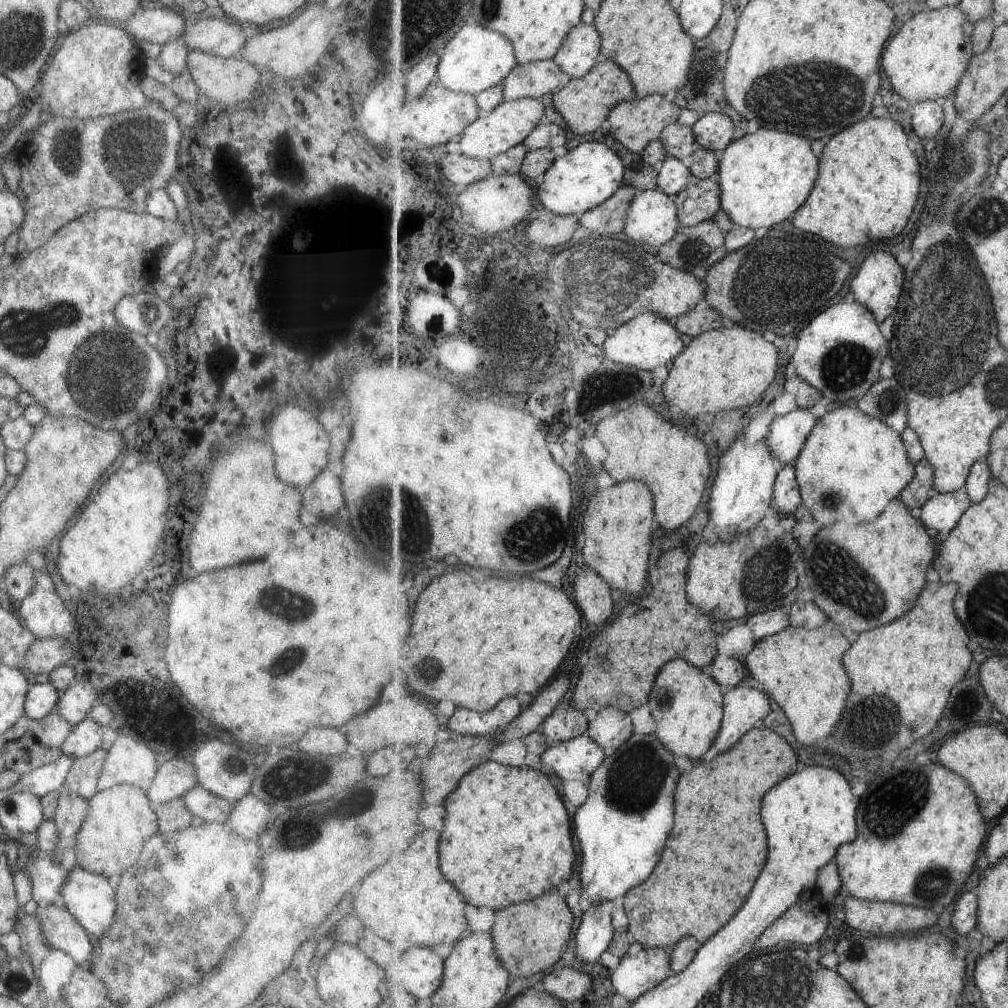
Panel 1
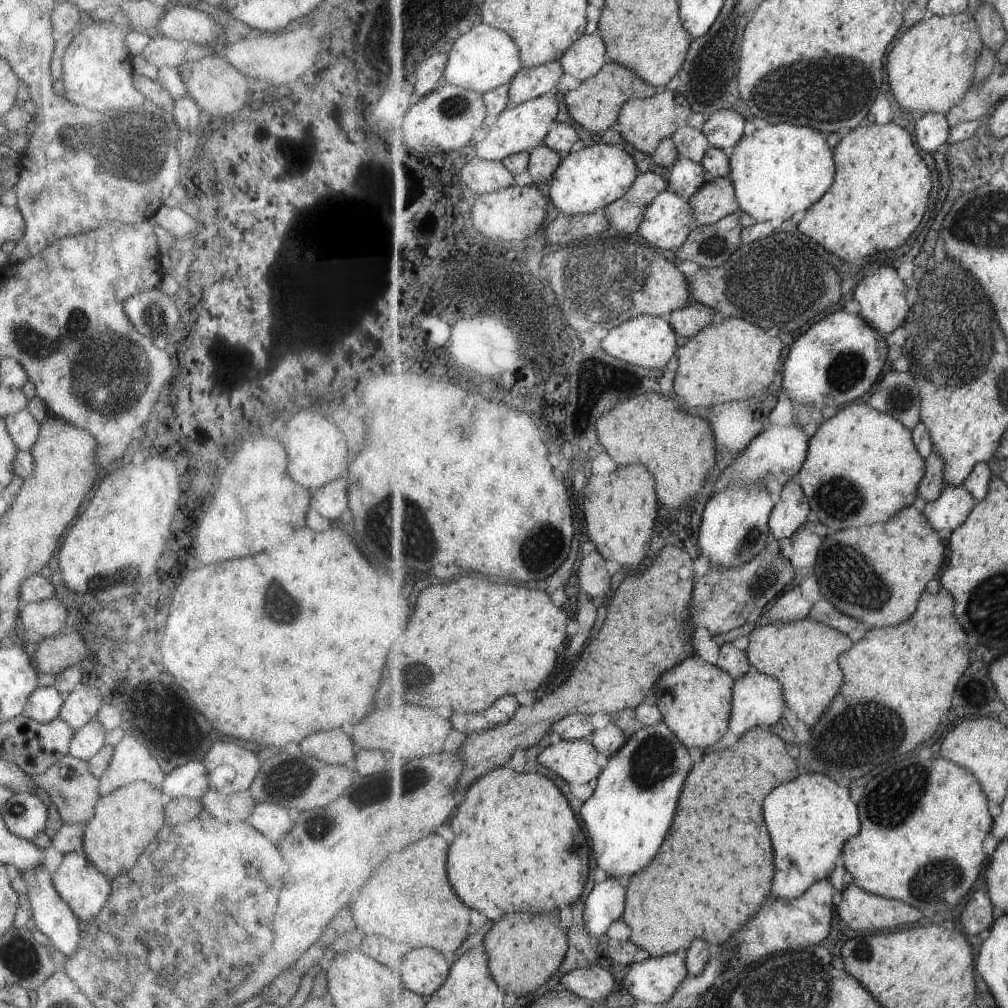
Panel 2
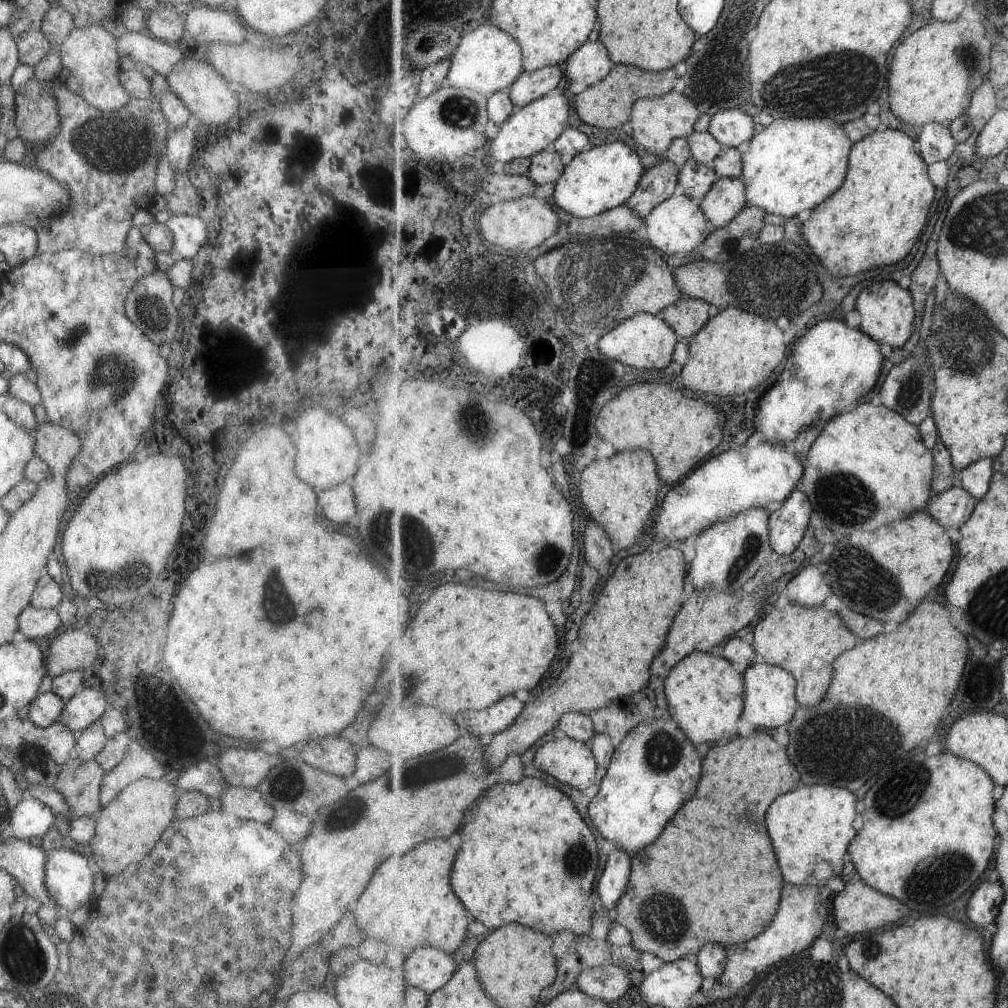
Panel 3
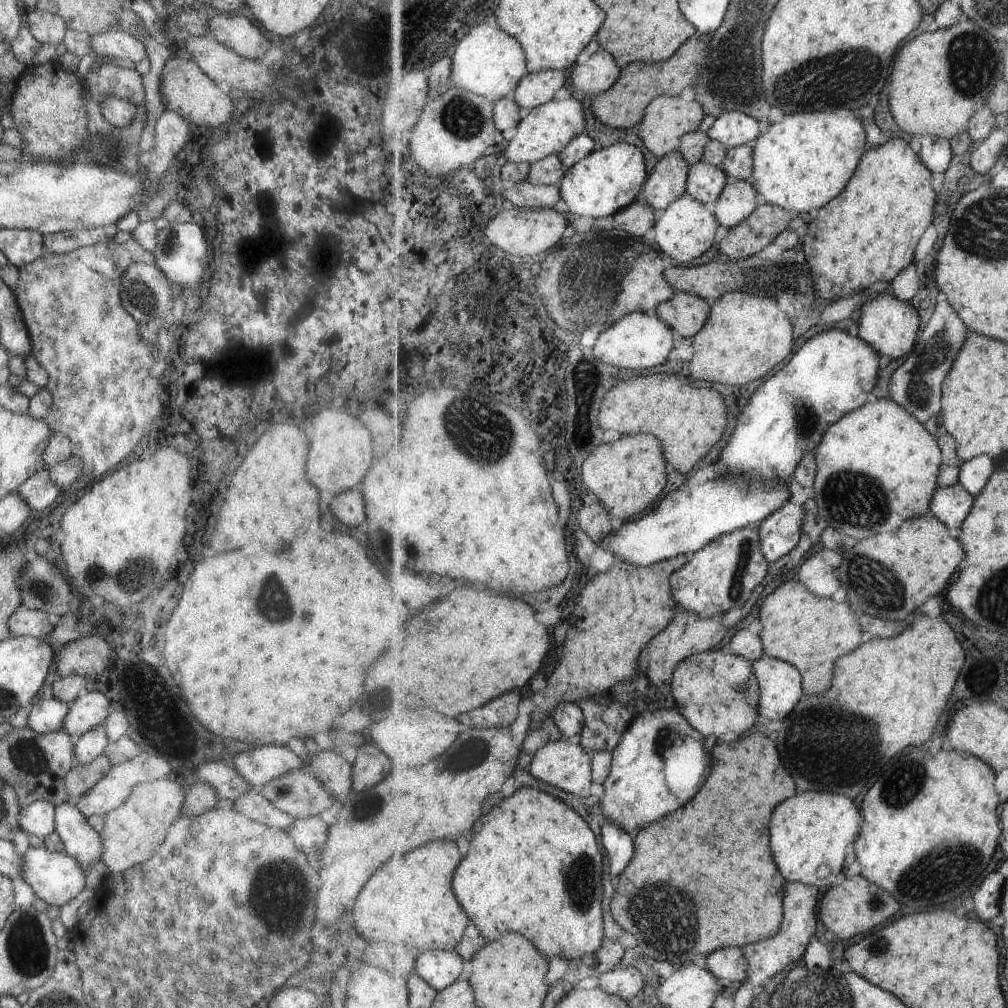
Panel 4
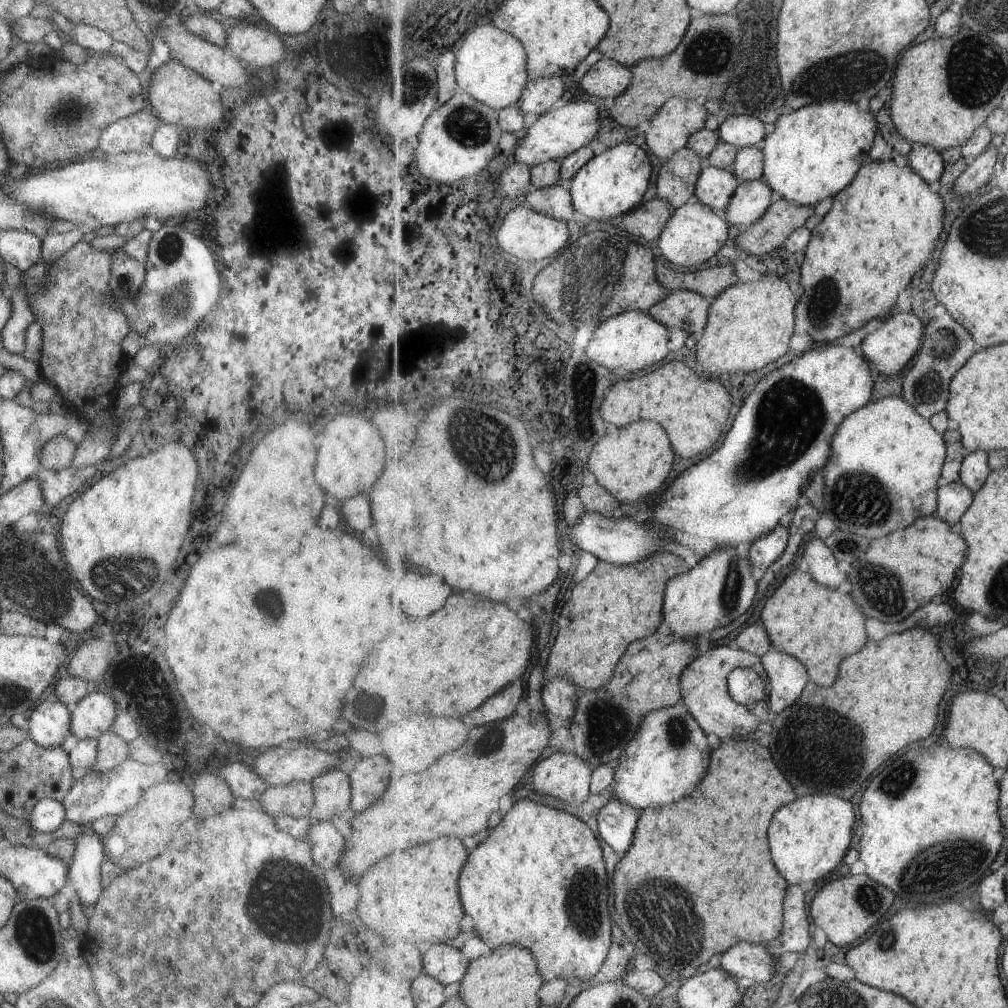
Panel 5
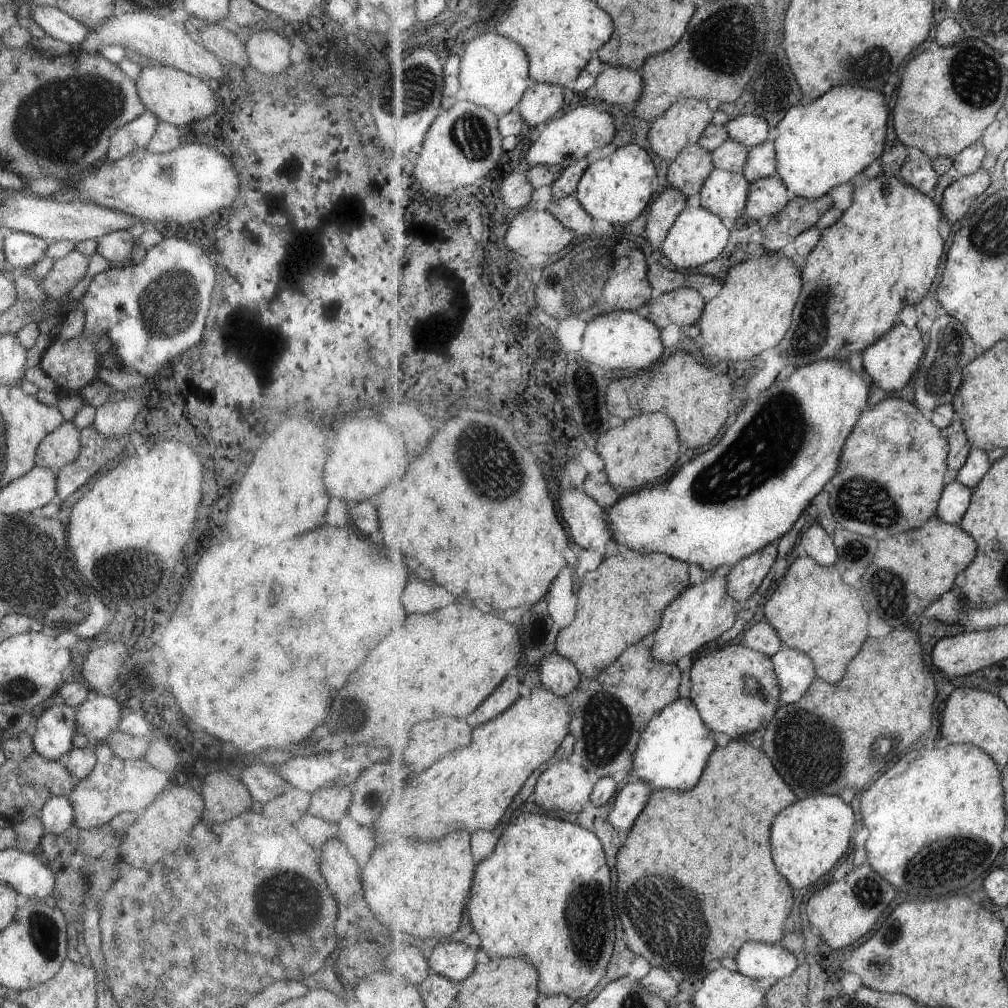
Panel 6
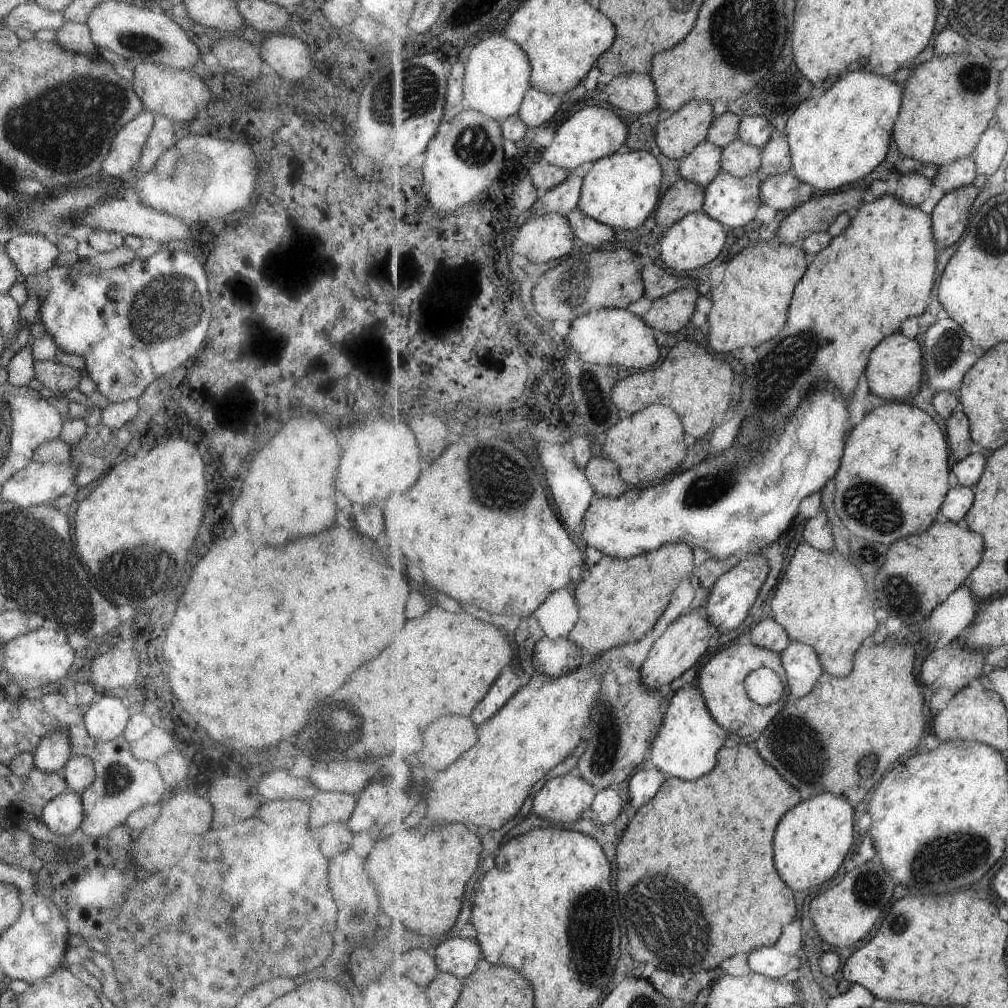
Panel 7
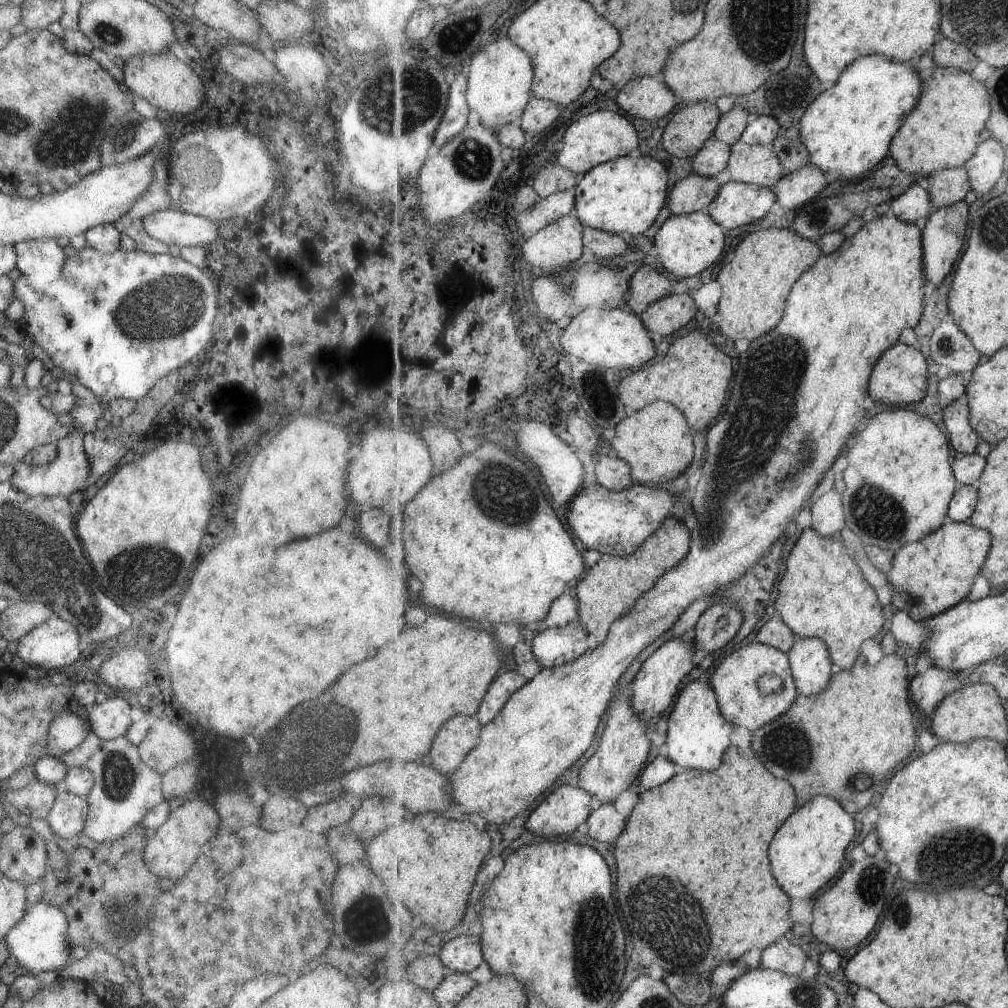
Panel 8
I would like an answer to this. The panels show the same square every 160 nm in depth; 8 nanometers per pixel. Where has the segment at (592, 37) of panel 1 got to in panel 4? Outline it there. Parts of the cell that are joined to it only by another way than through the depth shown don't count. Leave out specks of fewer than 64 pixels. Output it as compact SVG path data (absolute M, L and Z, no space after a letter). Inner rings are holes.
M599 49L586 62L575 64L568 73L573 90L582 90L592 98L607 92L620 79L622 68L612 53Z

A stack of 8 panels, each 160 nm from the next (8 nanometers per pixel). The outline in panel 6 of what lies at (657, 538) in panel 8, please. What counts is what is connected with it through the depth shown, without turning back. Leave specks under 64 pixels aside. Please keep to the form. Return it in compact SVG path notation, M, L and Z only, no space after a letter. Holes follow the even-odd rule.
M614 548L593 572L578 578L581 590L575 620L556 636L556 651L569 658L583 677L596 680L630 647L661 627L665 608L689 586L689 563L664 553Z

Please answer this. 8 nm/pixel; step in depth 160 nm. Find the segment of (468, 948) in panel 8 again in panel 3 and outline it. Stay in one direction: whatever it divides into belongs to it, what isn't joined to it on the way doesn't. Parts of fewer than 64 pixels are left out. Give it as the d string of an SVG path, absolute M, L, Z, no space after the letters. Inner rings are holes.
M417 947L408 953L403 966L408 984L430 994L443 988L458 968L454 955L437 947Z

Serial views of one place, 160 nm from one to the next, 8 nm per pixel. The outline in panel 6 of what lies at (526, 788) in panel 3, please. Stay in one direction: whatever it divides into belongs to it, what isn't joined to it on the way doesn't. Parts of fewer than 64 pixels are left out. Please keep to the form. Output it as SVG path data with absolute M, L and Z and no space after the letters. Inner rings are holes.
M523 814L519 816L503 834L497 850L493 852L489 862L481 862L477 866L477 878L472 883L472 896L469 898L468 911L470 922L474 927L474 932L479 936L480 947L484 950L489 958L497 956L512 958L525 958L536 966L540 973L540 994L543 996L554 996L557 994L567 994L571 1000L581 1000L585 996L589 996L599 982L605 978L607 974L607 966L609 966L611 956L613 956L613 948L615 948L615 910L613 910L613 896L611 896L611 884L613 884L613 874L609 868L608 857L603 850L603 842L589 830L571 824L559 818L551 818L551 816L537 816L537 814Z

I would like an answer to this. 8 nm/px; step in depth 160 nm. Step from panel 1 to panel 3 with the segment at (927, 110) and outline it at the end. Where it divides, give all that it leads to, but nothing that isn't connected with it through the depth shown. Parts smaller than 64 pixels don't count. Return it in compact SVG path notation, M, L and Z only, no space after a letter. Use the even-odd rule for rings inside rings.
M931 123L918 130L917 152L924 157L927 164L935 164L940 160L948 162L954 154L957 141L950 127Z

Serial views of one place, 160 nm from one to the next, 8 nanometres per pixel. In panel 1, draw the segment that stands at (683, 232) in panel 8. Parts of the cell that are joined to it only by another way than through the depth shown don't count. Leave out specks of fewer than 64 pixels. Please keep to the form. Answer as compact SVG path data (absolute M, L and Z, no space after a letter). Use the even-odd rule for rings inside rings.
M645 189L633 199L623 234L646 248L661 248L683 226L674 197L661 189Z

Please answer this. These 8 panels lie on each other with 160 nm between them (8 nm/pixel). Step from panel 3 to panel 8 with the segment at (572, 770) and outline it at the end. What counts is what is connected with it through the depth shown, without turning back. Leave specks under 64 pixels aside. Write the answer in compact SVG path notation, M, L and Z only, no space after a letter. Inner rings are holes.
M567 783L559 786L551 792L531 814L528 819L527 828L537 834L537 839L544 837L547 839L564 838L582 832L585 823L592 816L596 806L596 799L591 793L586 792L576 785Z

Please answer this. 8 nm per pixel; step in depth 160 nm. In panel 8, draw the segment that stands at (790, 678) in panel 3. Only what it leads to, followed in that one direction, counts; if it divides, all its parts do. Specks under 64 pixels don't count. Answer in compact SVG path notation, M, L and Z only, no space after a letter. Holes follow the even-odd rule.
M800 638L788 656L800 695L817 695L829 687L829 680L832 680L837 669L825 640Z

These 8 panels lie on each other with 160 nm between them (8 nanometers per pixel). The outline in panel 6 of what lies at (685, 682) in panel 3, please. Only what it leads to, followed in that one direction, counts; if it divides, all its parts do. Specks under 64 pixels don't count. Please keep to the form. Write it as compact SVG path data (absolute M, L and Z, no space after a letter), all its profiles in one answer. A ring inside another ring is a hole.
M763 618L759 624L749 628L743 636L741 644L729 644L695 660L690 671L690 697L693 704L697 706L701 718L705 724L715 732L715 734L726 734L731 740L741 738L745 734L757 732L763 726L769 726L773 720L773 700L775 700L775 714L781 706L779 694L779 678L777 678L776 669L773 666L772 657L785 649L777 630ZM763 674L769 674L773 678L773 690L763 688L767 692L769 700L761 694L749 694L745 678L755 676L763 678Z

